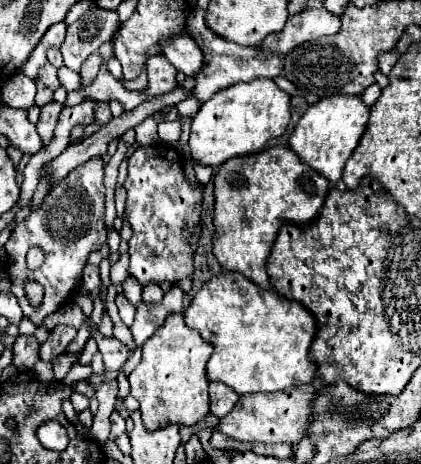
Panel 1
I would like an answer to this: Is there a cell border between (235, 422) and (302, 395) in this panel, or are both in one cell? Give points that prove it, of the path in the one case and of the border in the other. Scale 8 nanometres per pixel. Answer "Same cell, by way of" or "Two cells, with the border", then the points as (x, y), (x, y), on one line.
Same cell, by way of (258, 420), (290, 403)

